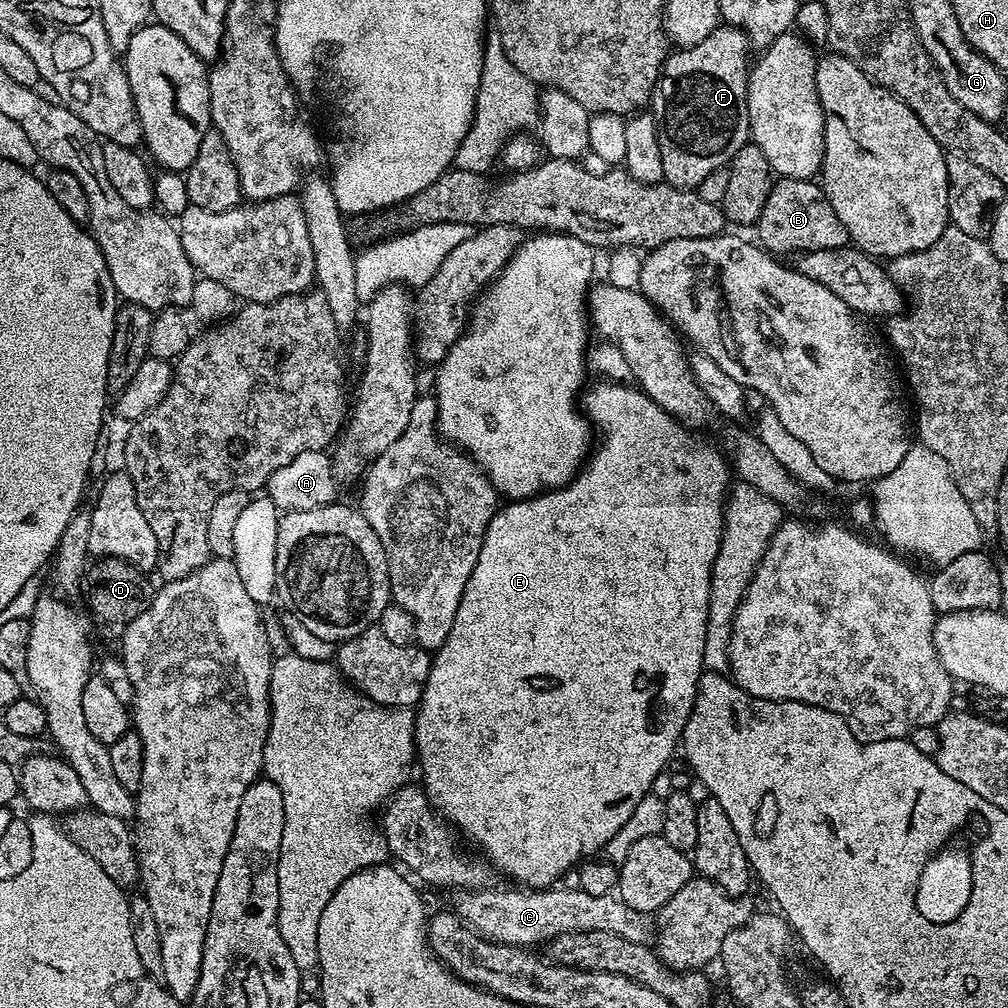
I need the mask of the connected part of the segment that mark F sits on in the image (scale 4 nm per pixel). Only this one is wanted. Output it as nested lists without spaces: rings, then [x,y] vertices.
[[[717,26],[713,28],[711,34],[706,38],[702,38],[702,42],[698,42],[694,46],[690,46],[689,48],[682,48],[676,51],[673,51],[671,55],[665,59],[664,62],[664,70],[660,73],[660,80],[656,83],[656,91],[653,92],[652,98],[650,101],[650,111],[652,113],[652,117],[656,119],[656,125],[658,126],[658,146],[662,150],[662,174],[664,175],[663,183],[672,184],[676,188],[686,188],[689,190],[699,189],[700,183],[702,182],[702,178],[706,178],[706,174],[710,174],[714,170],[718,170],[719,168],[723,168],[729,164],[731,164],[732,159],[734,158],[734,154],[738,154],[738,150],[742,150],[742,146],[746,143],[749,143],[750,133],[748,130],[748,73],[750,71],[750,56],[748,60],[748,56],[746,52],[749,52],[750,45],[748,43],[747,36],[744,35],[743,32],[740,31],[739,28],[733,28],[731,26]]]

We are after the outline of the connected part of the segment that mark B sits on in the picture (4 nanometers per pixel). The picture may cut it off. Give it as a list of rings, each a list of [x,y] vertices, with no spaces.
[[[777,179],[770,190],[770,198],[766,198],[766,206],[762,206],[754,231],[760,235],[759,247],[773,254],[834,250],[850,244],[846,226],[842,226],[838,214],[834,214],[834,206],[830,206],[823,187],[812,180]]]

